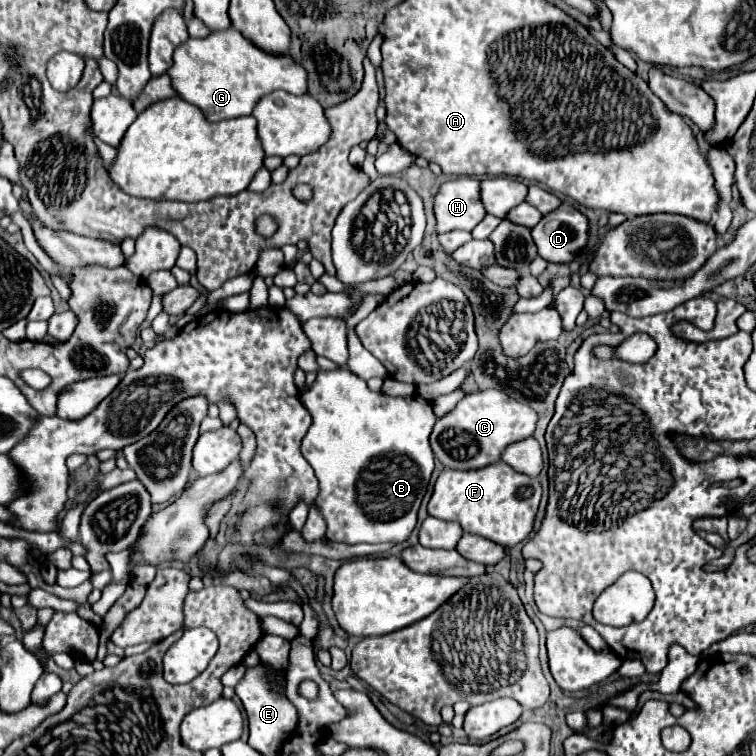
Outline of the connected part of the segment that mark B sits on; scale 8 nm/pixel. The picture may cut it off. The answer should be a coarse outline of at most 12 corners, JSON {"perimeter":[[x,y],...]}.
{"perimeter":[[320,370],[302,456],[326,538],[404,542],[434,470],[418,394]]}

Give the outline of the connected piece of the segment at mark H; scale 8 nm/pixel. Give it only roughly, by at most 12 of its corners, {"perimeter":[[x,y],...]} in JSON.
{"perimeter":[[456,178],[434,202],[438,234],[486,216],[480,180]]}

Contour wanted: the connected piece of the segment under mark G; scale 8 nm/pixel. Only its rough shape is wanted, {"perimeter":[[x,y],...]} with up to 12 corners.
{"perimeter":[[238,30],[190,38],[168,70],[210,122],[252,114],[308,72]]}

